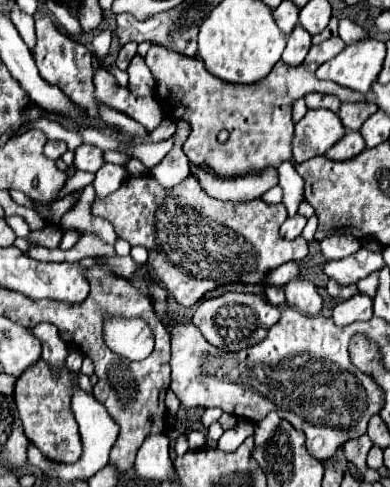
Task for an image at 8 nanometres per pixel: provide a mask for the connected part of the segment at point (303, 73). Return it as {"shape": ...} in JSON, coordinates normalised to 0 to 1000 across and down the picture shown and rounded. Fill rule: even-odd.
{"shape":[[[856,74],[846,82],[800,94],[785,123],[769,136],[738,136],[723,123],[697,148],[662,172],[590,172],[544,156],[513,119],[482,119],[426,99],[390,94],[374,115],[374,136],[400,164],[400,205],[441,246],[477,246],[492,263],[472,316],[508,341],[544,345],[559,361],[621,361],[631,353],[672,353],[672,345],[713,345],[718,333],[749,324],[749,214],[790,189],[856,193],[872,209],[938,209],[944,197],[882,181],[862,168],[826,168],[810,160],[810,140],[836,123],[872,111],[882,86]],[[564,267],[590,271],[590,287],[559,296],[554,279]]]}

